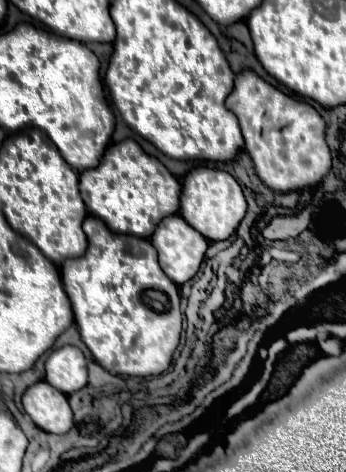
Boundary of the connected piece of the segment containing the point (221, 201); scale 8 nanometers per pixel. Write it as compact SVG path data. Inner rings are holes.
M200 166L182 178L180 216L208 240L224 240L234 234L246 214L246 198L240 184L226 170Z

